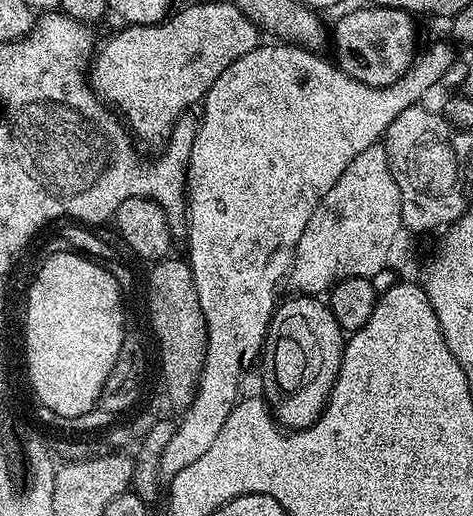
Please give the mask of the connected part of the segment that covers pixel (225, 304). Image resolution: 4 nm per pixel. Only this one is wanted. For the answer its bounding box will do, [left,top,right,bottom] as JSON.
[161,41,453,479]

